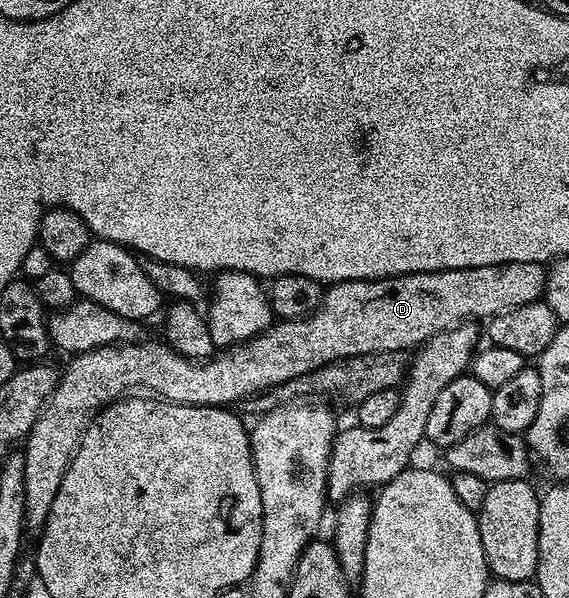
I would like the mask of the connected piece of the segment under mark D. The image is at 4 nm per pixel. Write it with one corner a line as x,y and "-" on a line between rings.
503,263
488,267
449,269
398,275
392,279
358,279
332,283
324,290
323,302
306,319
284,319
272,322
257,337
248,343
220,350
209,359
196,361
179,355
166,342
121,343
113,347
98,347
80,355
68,358
67,368
62,368
59,384
47,400
43,412
37,417
33,429
27,434
22,448
25,457
25,523
28,528
41,529
47,523
53,497
61,489
67,467
75,448
85,430
85,424
108,403
124,398
130,387
140,387
140,392
166,399
169,403
188,403
194,407
218,407
235,405
238,399
250,400
260,393
278,389
290,379
300,379
319,367
338,363
341,359
352,359
354,355
368,355
382,351
406,351
418,348
448,327
456,327
468,321
487,321
492,315
500,315
514,307
529,305
542,300
547,267
541,263

